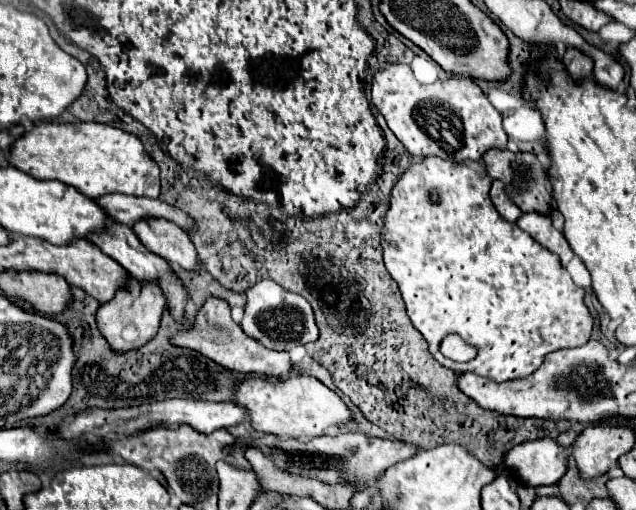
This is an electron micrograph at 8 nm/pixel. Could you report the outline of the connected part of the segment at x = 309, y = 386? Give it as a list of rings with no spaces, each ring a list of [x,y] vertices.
[[[310,375],[286,377],[280,381],[270,381],[262,377],[240,381],[234,387],[234,403],[248,411],[250,425],[256,431],[284,435],[292,439],[318,437],[326,427],[340,425],[350,419],[350,411],[344,401],[332,389]]]

